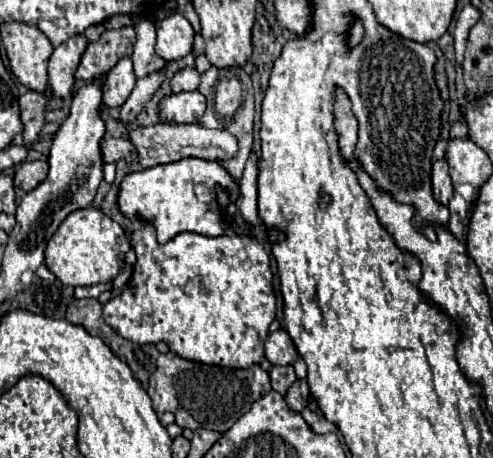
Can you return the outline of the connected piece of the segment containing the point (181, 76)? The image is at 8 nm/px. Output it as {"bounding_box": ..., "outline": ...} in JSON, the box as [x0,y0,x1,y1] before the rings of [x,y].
{"bounding_box":[172,67,200,93],"outline":[[[184,67],[182,71],[178,71],[172,81],[172,91],[180,93],[180,91],[196,91],[200,85],[200,73],[194,67]]]}

